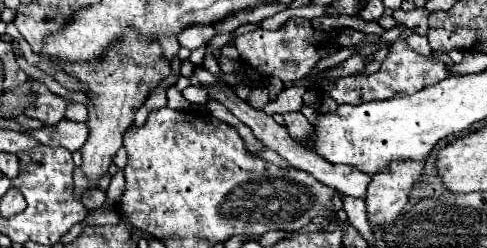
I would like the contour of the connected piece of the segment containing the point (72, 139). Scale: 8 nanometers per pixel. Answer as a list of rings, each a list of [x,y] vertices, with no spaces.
[[[62,119],[58,125],[54,127],[46,125],[44,129],[34,129],[30,135],[48,147],[64,147],[68,151],[80,151],[88,139],[88,125]]]

